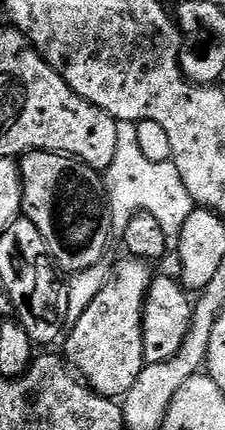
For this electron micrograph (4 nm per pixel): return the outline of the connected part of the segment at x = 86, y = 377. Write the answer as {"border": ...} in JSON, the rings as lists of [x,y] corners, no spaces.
{"border":[[[130,256],[123,260],[111,266],[105,286],[62,341],[63,356],[84,384],[113,399],[124,398],[144,370],[144,300],[154,276],[149,262]]]}

